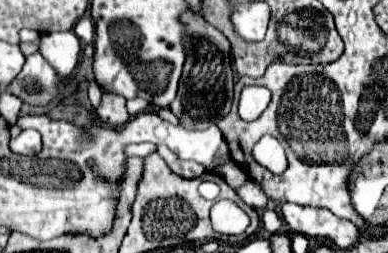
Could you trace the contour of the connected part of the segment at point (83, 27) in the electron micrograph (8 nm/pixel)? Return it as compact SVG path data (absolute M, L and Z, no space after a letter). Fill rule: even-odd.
M82 17L74 26L74 32L85 44L90 44L94 40L95 26L91 18Z

